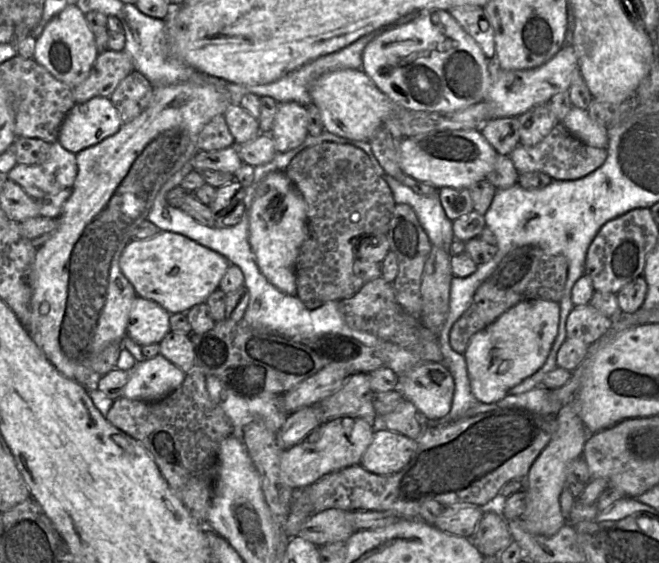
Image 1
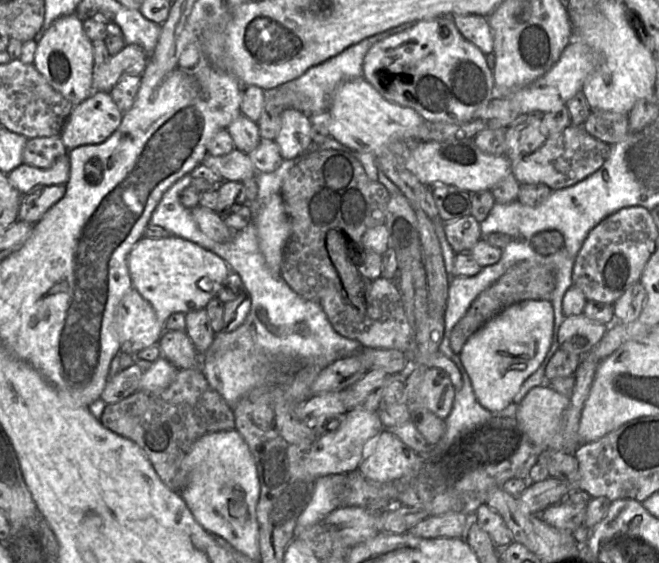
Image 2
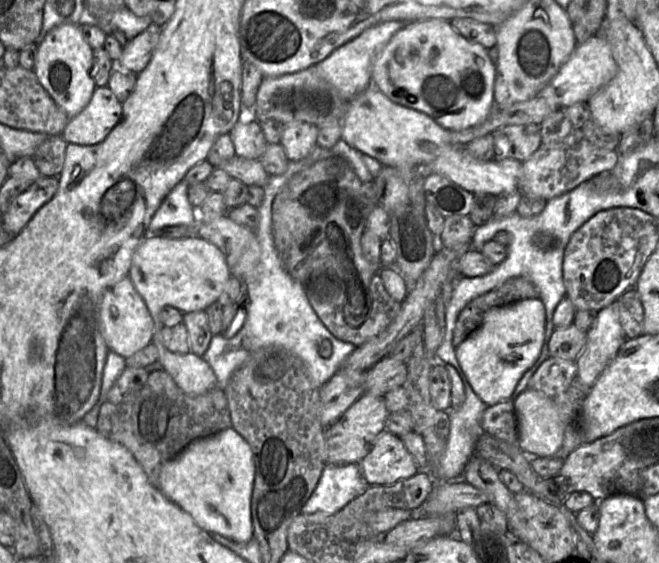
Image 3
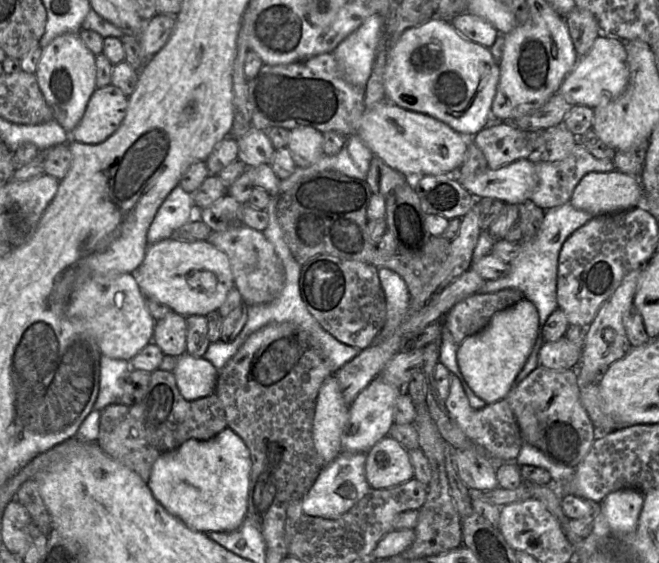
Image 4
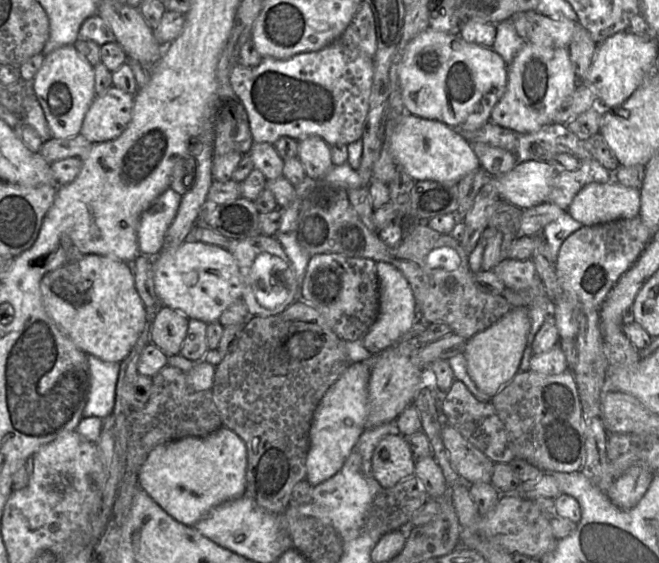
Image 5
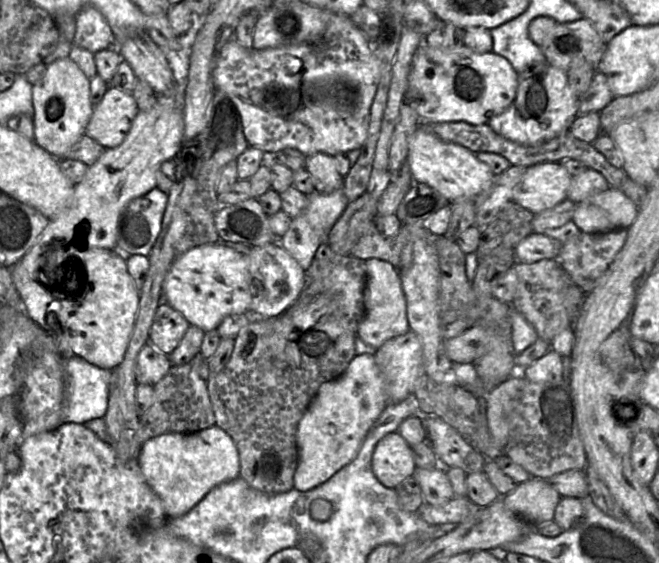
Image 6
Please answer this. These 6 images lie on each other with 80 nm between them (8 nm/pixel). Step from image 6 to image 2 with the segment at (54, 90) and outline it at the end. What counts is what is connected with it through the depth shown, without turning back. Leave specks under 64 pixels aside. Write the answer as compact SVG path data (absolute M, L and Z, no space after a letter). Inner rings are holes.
M76 14L62 16L51 24L37 43L33 64L49 85L74 106L93 92L93 44Z

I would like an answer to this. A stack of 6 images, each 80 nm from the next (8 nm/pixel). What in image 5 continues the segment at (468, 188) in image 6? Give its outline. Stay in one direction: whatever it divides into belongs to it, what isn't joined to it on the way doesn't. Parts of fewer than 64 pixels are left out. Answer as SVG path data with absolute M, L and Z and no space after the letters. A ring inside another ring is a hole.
M407 112L395 120L389 128L389 150L396 162L414 180L433 180L457 184L470 172L481 168L471 144L457 129L436 121L421 118Z

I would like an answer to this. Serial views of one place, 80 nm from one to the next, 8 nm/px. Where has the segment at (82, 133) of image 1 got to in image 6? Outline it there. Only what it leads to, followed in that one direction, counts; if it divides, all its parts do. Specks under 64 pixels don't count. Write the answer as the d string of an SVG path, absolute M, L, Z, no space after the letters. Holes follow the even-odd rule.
M109 86L102 100L93 107L85 133L105 148L117 147L126 138L138 112L139 109L132 92Z

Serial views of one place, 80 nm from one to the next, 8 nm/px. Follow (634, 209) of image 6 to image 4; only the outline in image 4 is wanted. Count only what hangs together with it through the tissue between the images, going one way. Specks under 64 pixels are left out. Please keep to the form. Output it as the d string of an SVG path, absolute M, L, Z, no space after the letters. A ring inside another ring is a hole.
M615 170L585 175L569 202L574 208L596 217L635 208L642 196L643 188L639 177Z

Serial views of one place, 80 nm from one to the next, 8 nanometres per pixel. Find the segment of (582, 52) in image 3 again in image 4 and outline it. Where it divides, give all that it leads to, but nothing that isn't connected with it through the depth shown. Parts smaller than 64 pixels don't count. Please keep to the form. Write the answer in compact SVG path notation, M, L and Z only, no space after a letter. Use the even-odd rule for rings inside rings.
M599 35L587 54L578 58L573 70L564 79L558 94L571 105L591 108L603 105L619 97L627 88L630 70L625 42L614 36Z

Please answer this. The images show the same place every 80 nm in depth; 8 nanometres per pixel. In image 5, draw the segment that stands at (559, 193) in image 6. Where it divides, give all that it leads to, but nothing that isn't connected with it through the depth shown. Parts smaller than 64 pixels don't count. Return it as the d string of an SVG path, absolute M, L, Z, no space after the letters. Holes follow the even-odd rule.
M546 161L519 162L506 174L497 176L497 190L501 199L525 210L548 201L556 173Z

